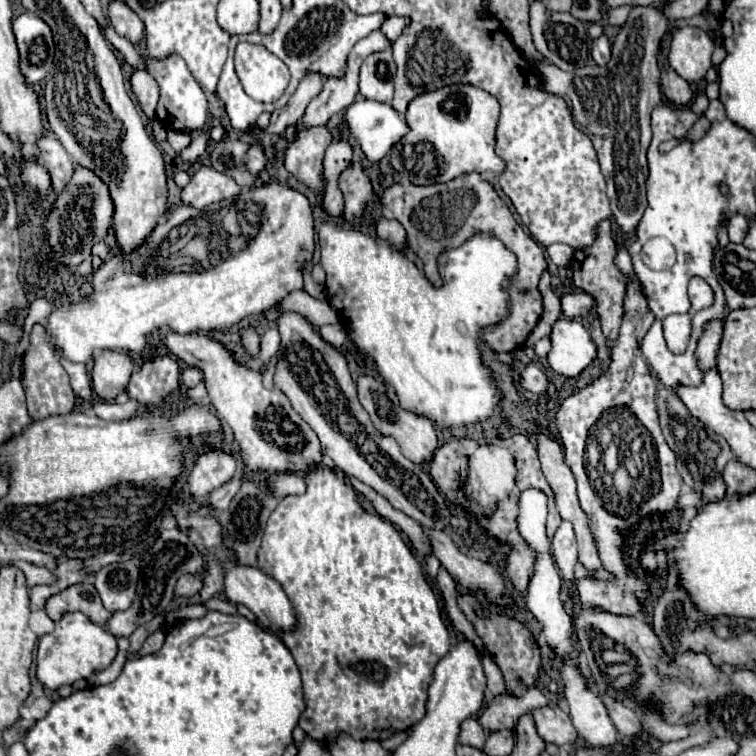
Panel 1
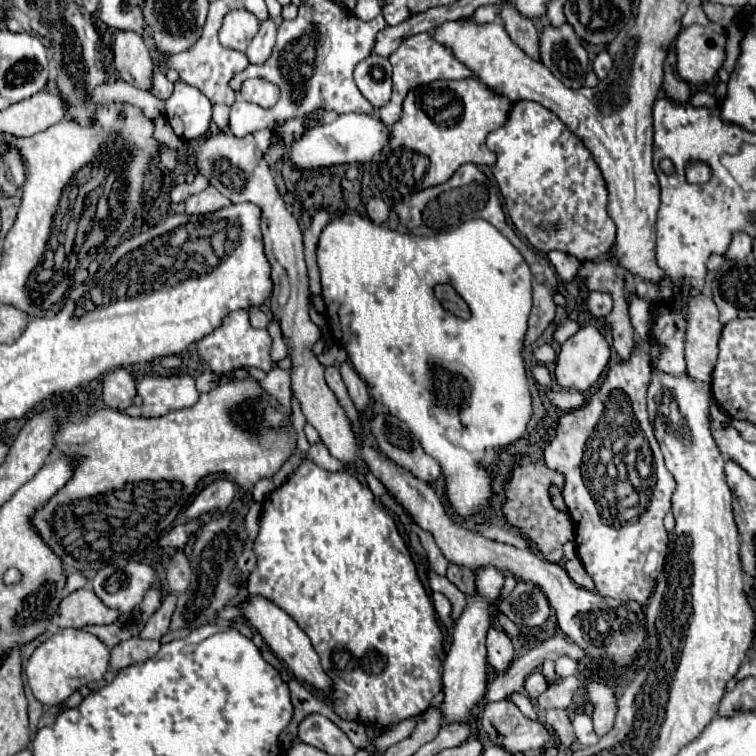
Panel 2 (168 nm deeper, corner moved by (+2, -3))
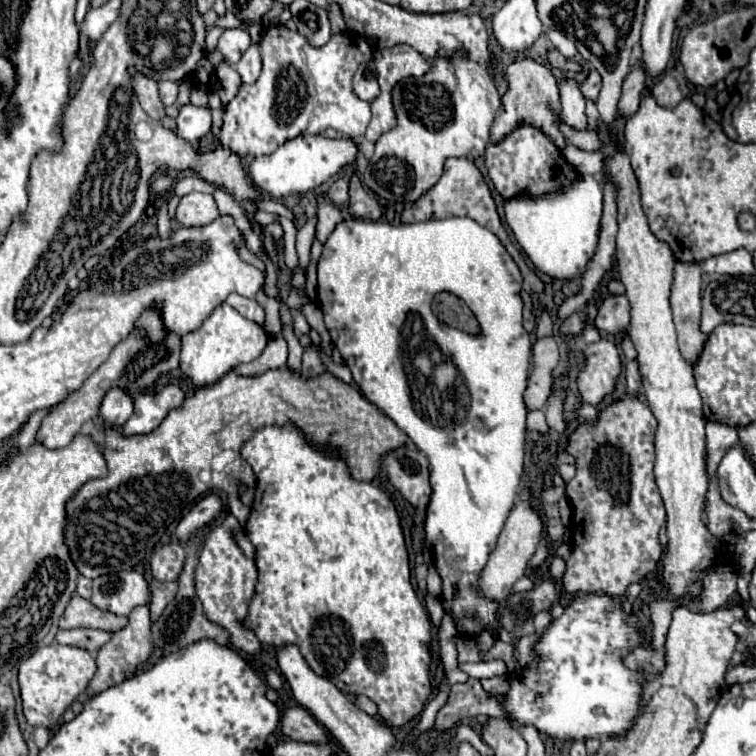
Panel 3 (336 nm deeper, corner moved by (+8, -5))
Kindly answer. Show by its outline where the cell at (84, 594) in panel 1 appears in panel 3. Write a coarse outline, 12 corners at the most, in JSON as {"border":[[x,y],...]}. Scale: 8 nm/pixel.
{"border":[[74,595],[60,629],[120,631],[126,617],[106,613]]}

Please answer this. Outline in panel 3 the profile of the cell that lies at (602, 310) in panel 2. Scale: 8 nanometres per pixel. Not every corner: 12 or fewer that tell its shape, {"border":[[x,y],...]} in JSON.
{"border":[[626,295],[606,297],[594,325],[624,333],[630,325]]}

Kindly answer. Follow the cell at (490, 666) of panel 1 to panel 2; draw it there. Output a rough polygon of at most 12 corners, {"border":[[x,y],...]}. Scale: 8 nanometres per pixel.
{"border":[[510,699],[486,703],[482,727],[510,753],[552,741],[542,721],[524,717]]}

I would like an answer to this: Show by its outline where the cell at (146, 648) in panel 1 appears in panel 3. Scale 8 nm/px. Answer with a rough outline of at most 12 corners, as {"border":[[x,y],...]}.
{"border":[[148,607],[96,655],[86,689],[96,697],[136,673],[152,653]]}

